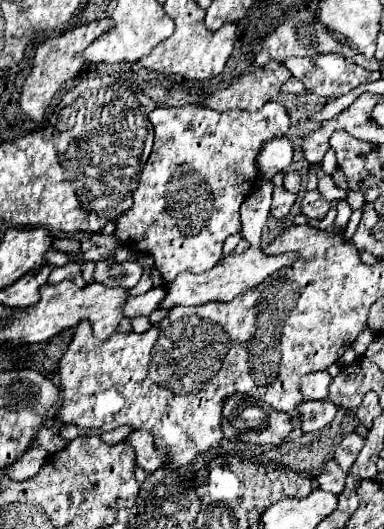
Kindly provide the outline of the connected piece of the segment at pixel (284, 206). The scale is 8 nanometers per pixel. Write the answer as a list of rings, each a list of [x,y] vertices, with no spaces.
[[[274,187],[274,193],[272,193],[272,211],[270,213],[276,219],[282,219],[282,217],[286,217],[290,213],[294,201],[296,201],[294,193],[286,191],[284,187]]]

